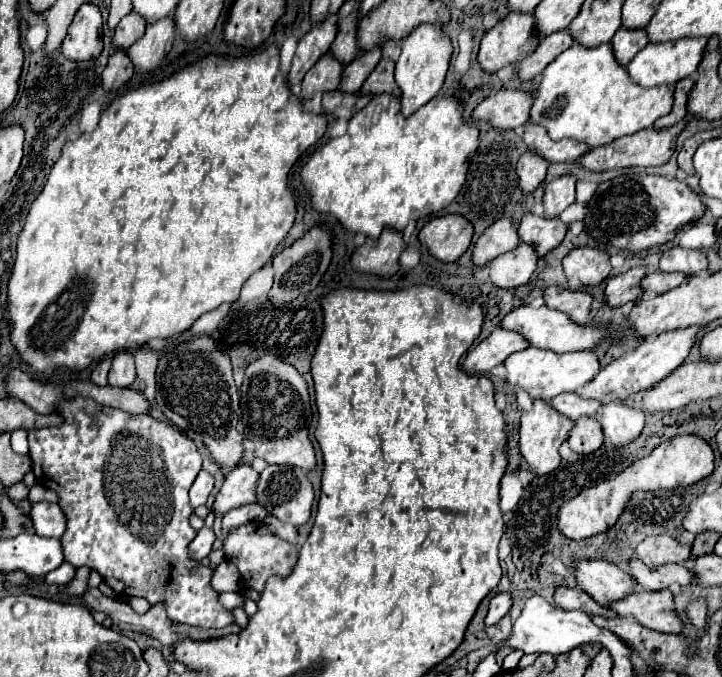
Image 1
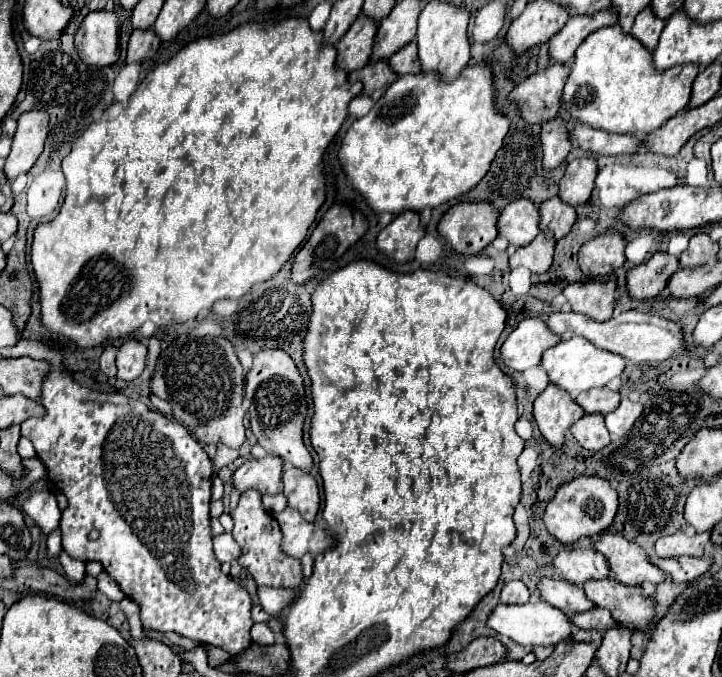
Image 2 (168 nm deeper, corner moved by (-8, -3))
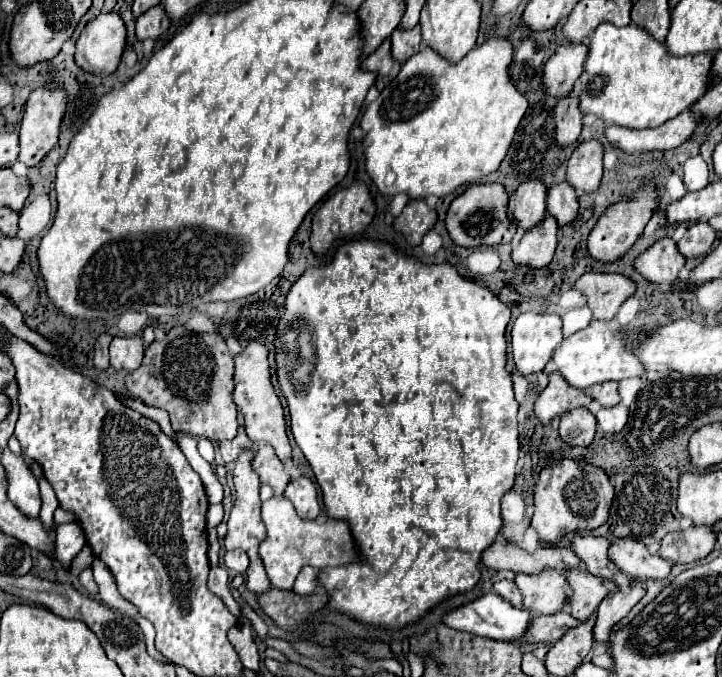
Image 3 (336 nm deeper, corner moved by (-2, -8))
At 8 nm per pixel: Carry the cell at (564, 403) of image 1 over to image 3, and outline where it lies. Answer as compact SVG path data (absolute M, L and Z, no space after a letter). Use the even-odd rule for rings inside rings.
M614 381L588 387L588 389L584 389L584 393L586 393L588 397L592 397L594 401L598 401L602 407L614 407L614 405L620 403L618 383L614 383Z

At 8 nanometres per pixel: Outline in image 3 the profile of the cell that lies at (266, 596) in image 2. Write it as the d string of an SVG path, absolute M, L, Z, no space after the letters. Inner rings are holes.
M306 565L306 569L302 569L298 573L292 591L298 593L298 595L310 595L316 587L318 587L318 583L316 583L316 571L314 571L314 567Z

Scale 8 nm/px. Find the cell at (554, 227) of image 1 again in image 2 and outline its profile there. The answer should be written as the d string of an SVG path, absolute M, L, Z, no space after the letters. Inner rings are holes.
M558 196L540 204L540 228L552 230L556 238L564 238L576 222L574 206L568 206Z

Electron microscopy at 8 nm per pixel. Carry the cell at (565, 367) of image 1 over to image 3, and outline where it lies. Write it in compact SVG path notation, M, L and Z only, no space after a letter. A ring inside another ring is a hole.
M658 305L654 309L640 311L632 323L628 323L626 327L620 327L620 329L618 329L618 323L614 323L614 321L592 321L586 329L566 337L564 343L558 345L558 349L552 355L552 361L556 363L556 371L574 389L586 389L596 383L622 381L628 377L642 375L644 367L628 349L628 341L632 337L636 337L638 331L642 331L642 335L644 335L644 333L652 331L654 327L658 327L660 319L666 315L668 315L668 309L664 305Z

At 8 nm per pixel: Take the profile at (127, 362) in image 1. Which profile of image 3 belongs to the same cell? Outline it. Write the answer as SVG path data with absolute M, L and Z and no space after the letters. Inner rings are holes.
M132 335L132 337L114 337L110 343L110 365L114 369L126 369L128 373L136 371L142 363L144 357L144 347L142 347L142 337Z

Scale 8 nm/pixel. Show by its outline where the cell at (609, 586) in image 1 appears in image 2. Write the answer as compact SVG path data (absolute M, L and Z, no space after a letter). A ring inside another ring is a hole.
M564 548L556 554L554 560L556 572L576 584L584 584L586 580L600 580L610 576L610 568L600 552L592 548Z

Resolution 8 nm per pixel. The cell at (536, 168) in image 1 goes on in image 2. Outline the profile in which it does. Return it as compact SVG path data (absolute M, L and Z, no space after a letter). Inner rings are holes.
M548 120L542 126L540 132L540 142L542 142L542 164L546 170L556 168L560 162L564 162L564 158L570 152L570 140L568 140L568 126L566 120Z

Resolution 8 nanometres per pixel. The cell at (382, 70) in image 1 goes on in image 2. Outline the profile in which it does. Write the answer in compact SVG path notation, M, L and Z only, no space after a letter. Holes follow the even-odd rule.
M408 42L406 46L402 46L396 54L392 54L392 58L388 58L392 70L400 76L404 74L420 74L422 66L418 60L418 50L416 50L416 42Z

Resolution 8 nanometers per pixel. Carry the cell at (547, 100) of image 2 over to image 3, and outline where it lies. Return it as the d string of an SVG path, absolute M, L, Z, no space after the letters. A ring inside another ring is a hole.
M586 45L560 47L544 67L542 89L554 99L564 99L572 91L578 75L582 73L582 63L586 59Z

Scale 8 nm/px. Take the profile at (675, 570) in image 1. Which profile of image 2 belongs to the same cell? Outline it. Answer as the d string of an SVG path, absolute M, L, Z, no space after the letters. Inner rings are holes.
M604 532L594 542L594 548L604 554L612 576L622 584L628 586L638 586L642 582L660 584L666 578L662 570L648 562L646 552L634 542L628 542L622 534Z

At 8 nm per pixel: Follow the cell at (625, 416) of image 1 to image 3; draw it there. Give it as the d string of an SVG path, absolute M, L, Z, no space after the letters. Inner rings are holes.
M622 403L616 407L602 407L596 413L596 419L598 419L598 427L604 433L618 433L628 421L628 407L624 407Z

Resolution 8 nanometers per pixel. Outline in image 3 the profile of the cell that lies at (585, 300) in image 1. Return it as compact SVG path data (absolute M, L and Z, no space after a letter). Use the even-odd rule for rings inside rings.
M586 273L576 283L574 289L582 291L592 311L592 319L610 321L618 307L636 291L632 279L610 273Z

